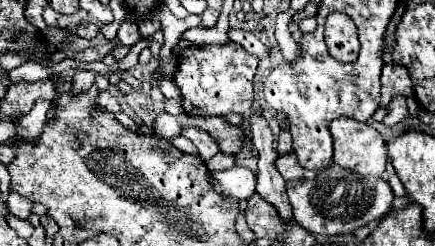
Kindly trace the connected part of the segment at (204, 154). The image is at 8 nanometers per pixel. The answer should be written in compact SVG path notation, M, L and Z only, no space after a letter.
M187 127L187 129L183 129L181 135L185 135L187 139L191 139L191 141L197 145L197 149L199 149L199 157L201 157L203 161L211 159L211 157L219 151L219 141L217 141L215 137L211 137L209 133L203 133L203 129Z

